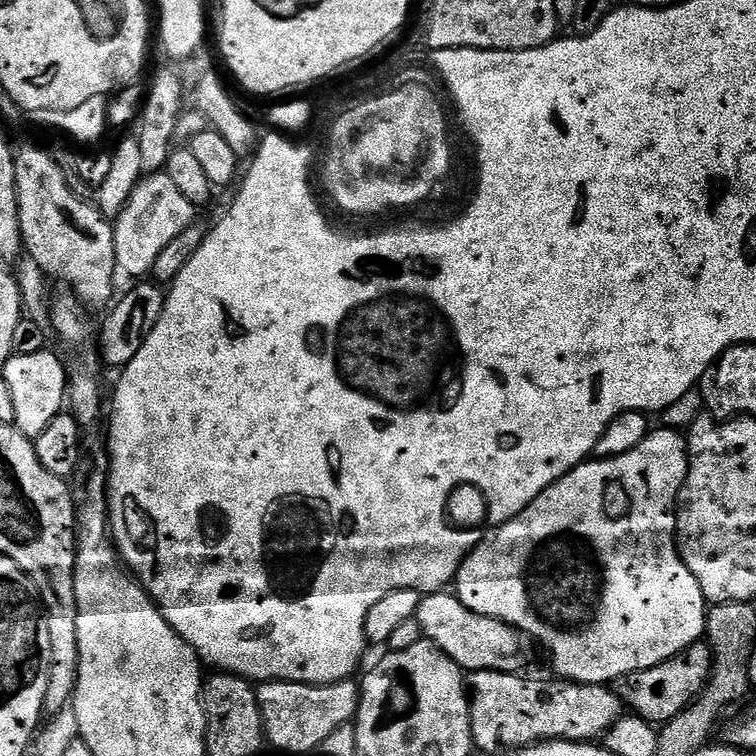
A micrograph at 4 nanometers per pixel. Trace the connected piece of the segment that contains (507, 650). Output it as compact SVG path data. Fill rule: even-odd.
M441 590L421 599L415 617L422 626L424 639L445 652L465 673L514 672L523 673L532 660L534 642L524 632L511 628L498 618L474 614L451 591Z

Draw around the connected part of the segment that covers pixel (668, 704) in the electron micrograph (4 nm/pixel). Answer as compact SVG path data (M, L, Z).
M707 643L691 644L686 651L658 666L626 674L615 681L614 691L629 713L642 717L650 725L663 726L682 714L703 694L712 679L712 662L712 649Z

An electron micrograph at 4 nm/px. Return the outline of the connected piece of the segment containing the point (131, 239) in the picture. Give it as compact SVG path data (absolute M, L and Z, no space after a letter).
M145 175L114 220L117 269L123 275L125 272L128 276L140 276L136 278L147 277L154 262L158 262L158 254L162 254L162 250L166 250L166 246L170 246L170 242L182 234L182 230L193 227L194 215L196 209L193 204L186 202L186 196L174 186L168 175Z

